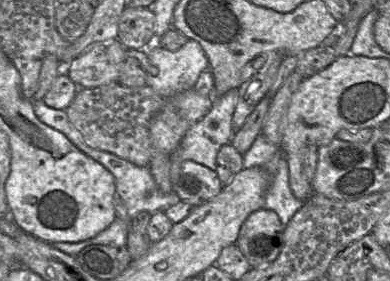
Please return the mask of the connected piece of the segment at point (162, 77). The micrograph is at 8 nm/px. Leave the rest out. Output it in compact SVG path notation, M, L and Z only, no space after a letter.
M158 39L152 46L146 46L145 51L150 63L158 70L146 85L164 98L193 88L202 71L209 70L205 52L194 39L188 39L176 51L162 48Z

